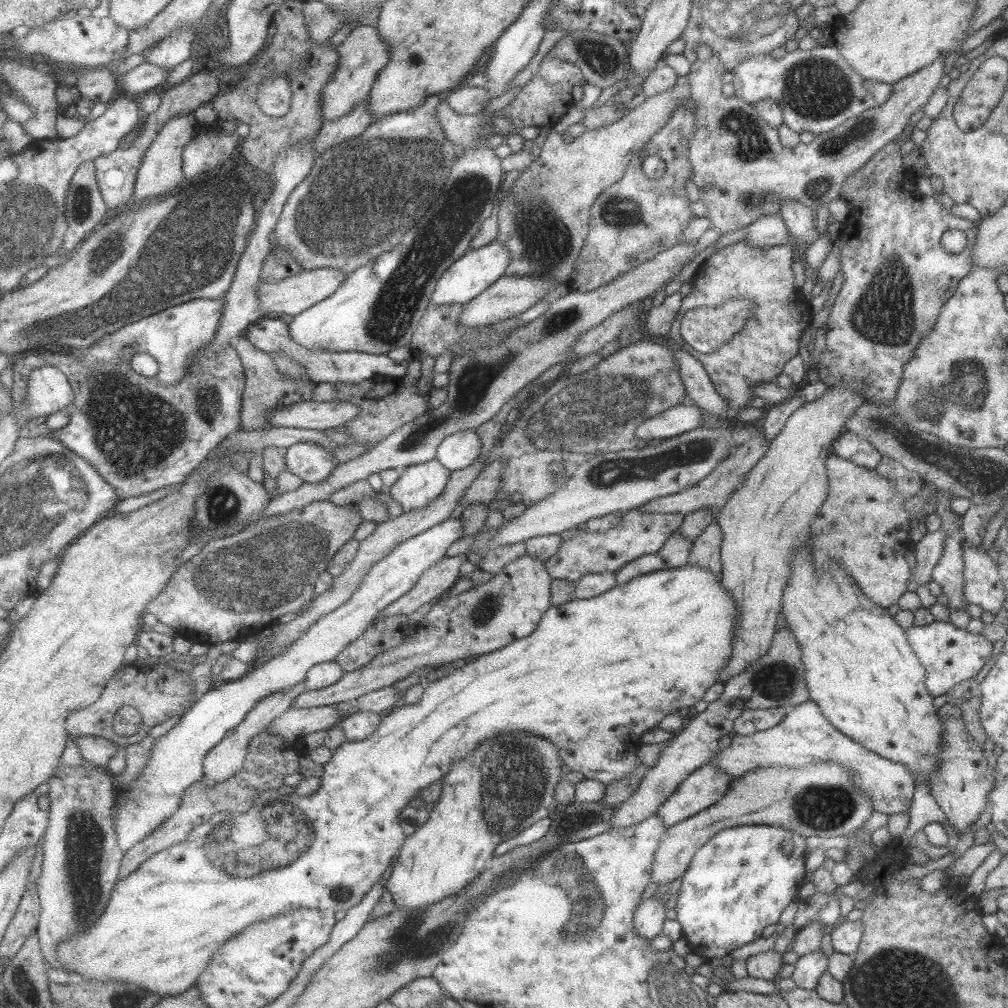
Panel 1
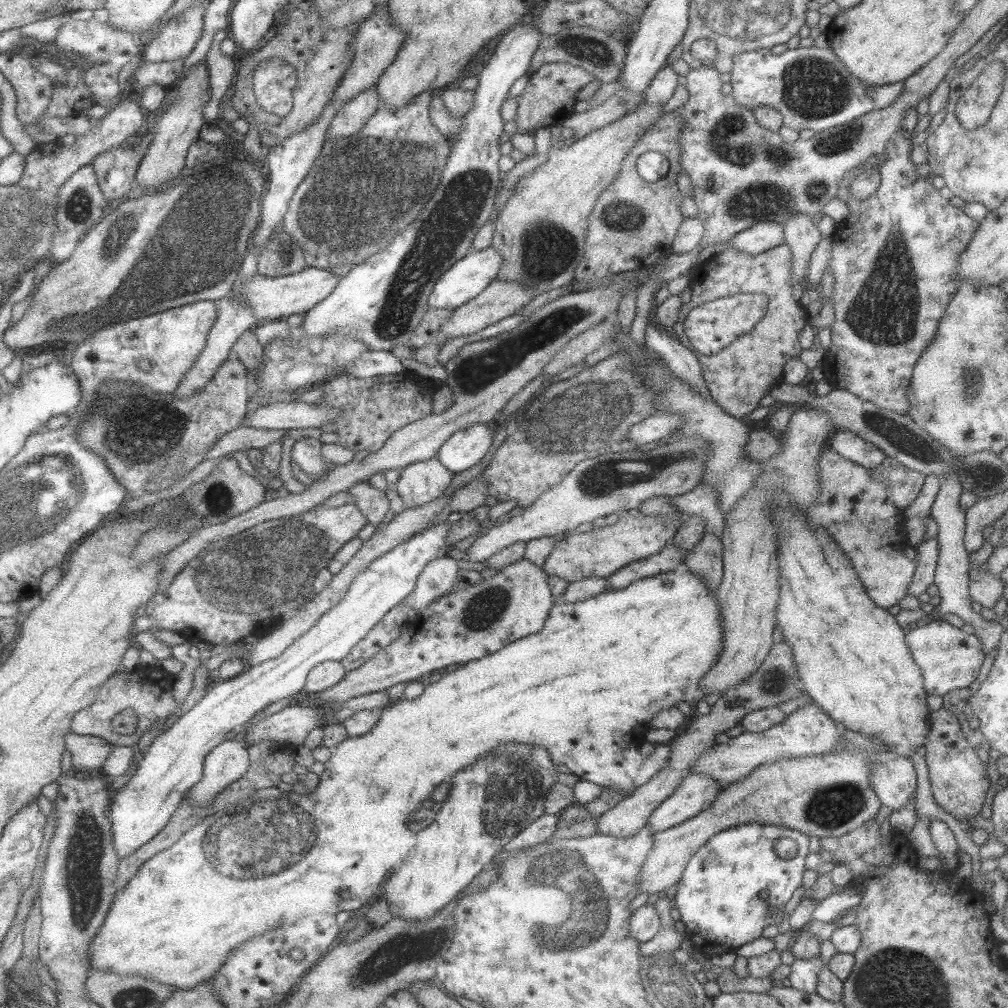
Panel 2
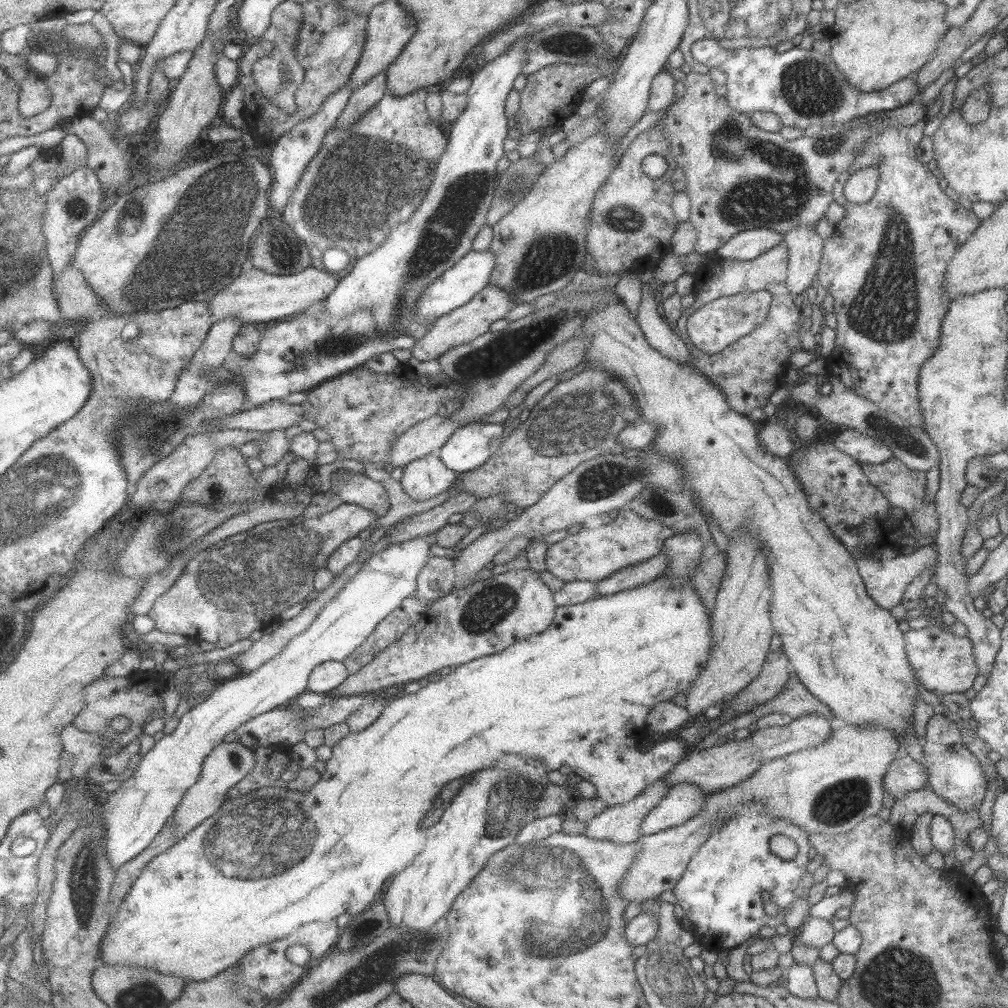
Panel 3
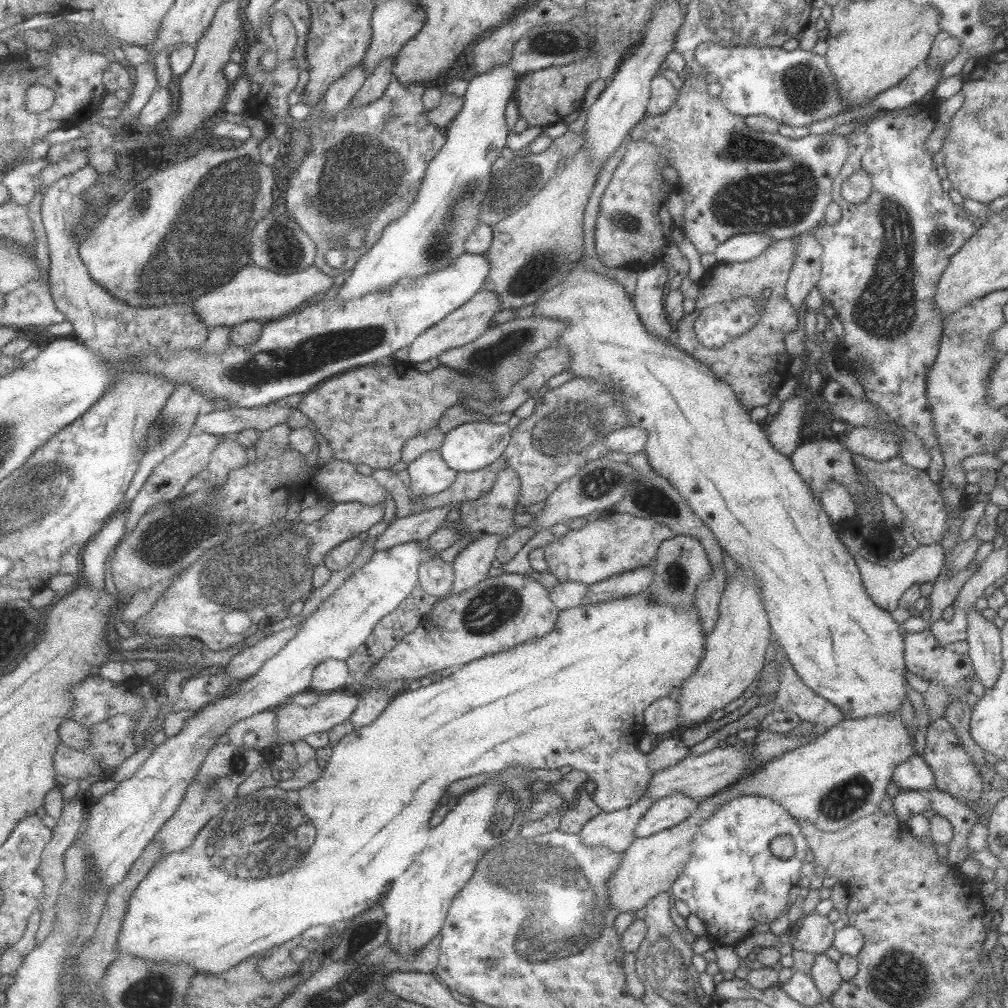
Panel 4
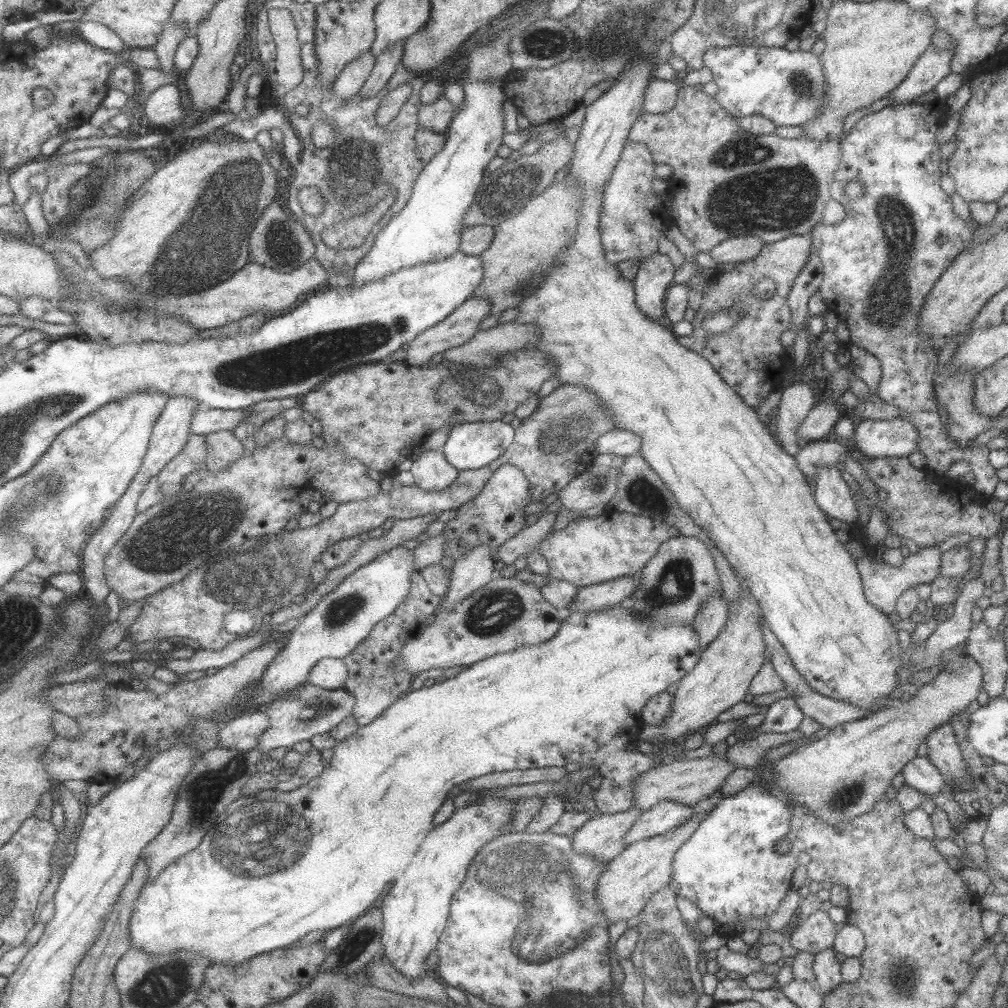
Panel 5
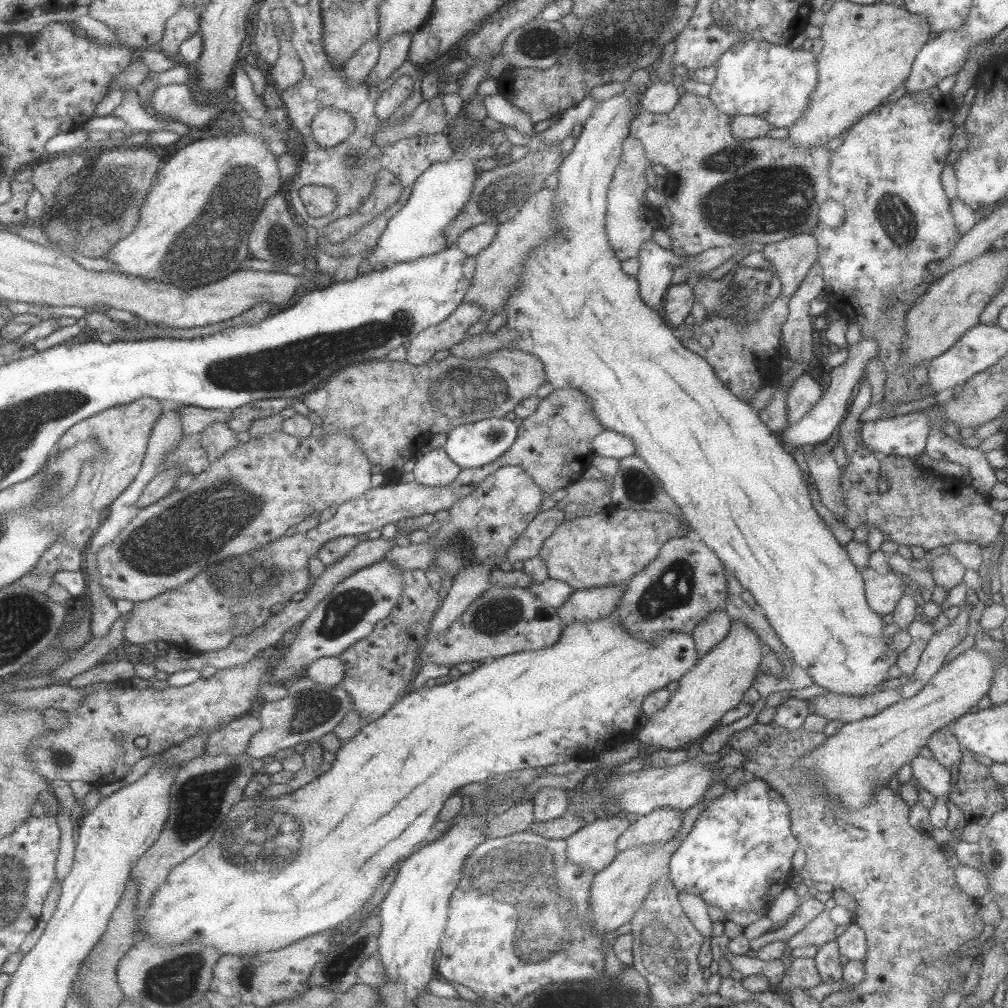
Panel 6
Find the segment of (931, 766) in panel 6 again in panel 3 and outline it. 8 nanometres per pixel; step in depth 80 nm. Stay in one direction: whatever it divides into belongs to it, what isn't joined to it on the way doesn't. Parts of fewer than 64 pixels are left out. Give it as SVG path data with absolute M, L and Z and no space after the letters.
M902 754L887 765L880 788L891 794L895 801L903 798L908 792L925 788L927 778L928 774L921 764L911 760L909 755Z

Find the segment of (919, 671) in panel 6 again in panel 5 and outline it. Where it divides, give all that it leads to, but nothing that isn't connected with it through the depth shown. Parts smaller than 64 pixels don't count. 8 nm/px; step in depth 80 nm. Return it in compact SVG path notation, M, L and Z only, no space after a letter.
M975 577L961 584L956 599L951 604L953 613L949 618L936 624L934 631L926 638L923 670L928 670L938 662L938 654L961 645L968 637L971 628L971 610L974 602L986 594L986 587L980 577Z

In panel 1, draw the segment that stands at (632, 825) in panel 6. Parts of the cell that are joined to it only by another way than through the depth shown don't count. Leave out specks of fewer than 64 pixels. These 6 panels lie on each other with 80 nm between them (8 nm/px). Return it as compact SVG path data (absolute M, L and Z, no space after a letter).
M711 763L704 764L688 774L655 813L666 828L670 827L719 802L732 779L719 767L714 767Z

